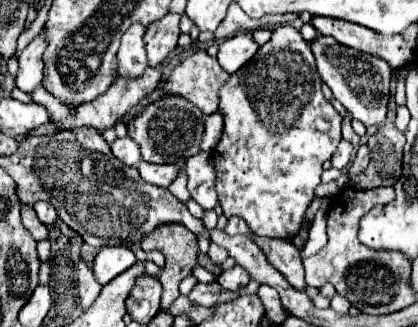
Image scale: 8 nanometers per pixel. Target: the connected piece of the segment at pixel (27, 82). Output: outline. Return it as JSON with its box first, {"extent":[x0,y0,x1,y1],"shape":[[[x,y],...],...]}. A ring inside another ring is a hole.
{"extent":[17,34,47,92],"shape":[[[43,34],[35,36],[31,44],[19,54],[19,72],[17,72],[17,88],[23,92],[31,92],[33,88],[41,86],[43,80],[43,50],[47,40]]]}

